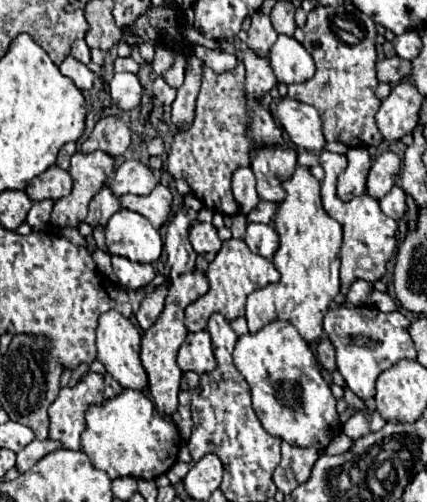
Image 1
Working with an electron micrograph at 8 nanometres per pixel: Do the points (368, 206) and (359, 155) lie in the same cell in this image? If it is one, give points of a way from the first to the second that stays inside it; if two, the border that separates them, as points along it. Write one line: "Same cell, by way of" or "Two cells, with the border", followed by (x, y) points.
Two cells, with the border (346, 154), (347, 167), (338, 175), (336, 195), (346, 202), (351, 201), (354, 197), (366, 194)

